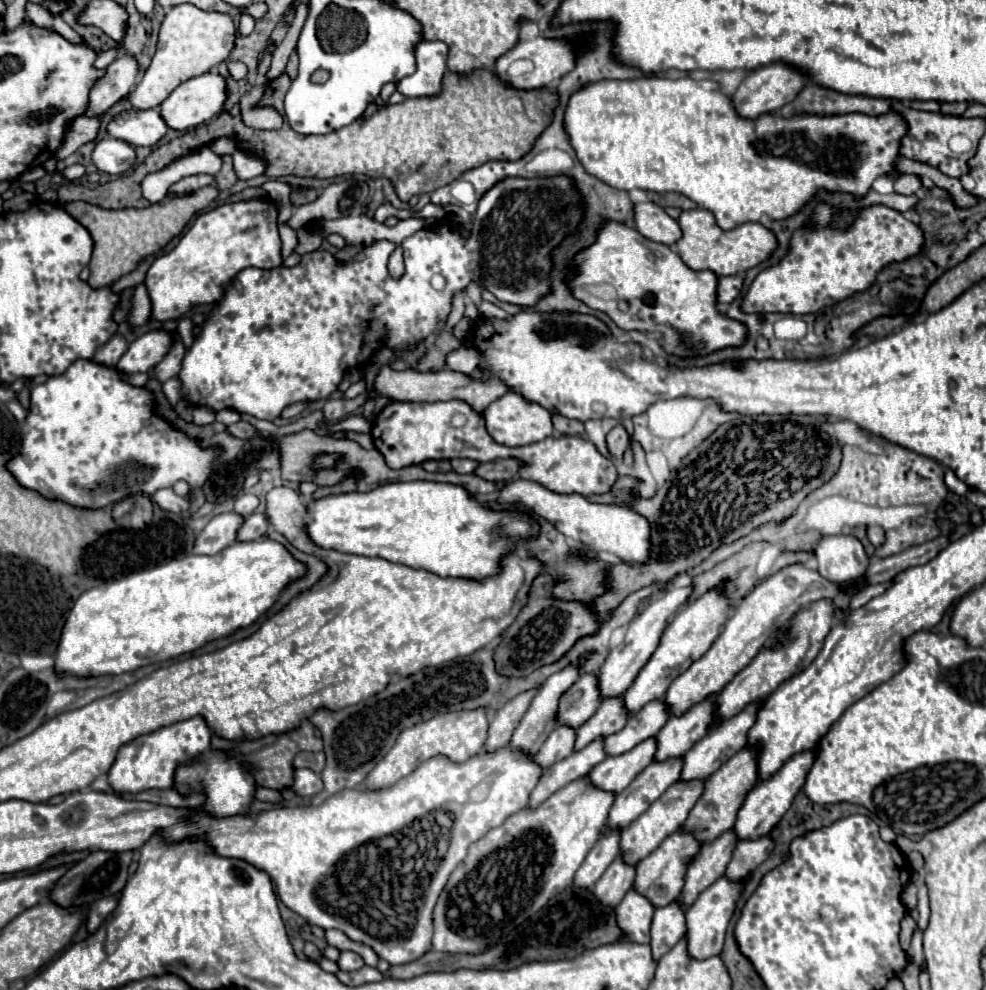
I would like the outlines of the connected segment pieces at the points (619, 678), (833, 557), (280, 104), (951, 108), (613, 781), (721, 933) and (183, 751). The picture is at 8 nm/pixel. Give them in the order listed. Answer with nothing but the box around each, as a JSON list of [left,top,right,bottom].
[[596,588,690,700],[814,534,870,582],[260,78,288,116],[940,102,968,116],[588,740,656,794],[686,876,742,960],[108,716,212,794]]

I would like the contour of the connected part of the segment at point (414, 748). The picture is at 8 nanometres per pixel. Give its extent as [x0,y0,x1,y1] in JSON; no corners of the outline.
[364,708,488,792]

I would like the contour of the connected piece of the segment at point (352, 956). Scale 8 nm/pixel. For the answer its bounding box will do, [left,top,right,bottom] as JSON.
[338,950,364,972]

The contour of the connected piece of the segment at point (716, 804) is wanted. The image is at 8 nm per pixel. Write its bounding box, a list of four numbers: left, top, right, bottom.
[682,748,758,844]

